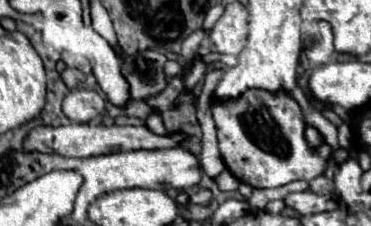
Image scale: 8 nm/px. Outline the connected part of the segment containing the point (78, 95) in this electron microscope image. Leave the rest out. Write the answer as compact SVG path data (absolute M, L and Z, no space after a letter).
M72 89L62 101L62 111L70 121L88 123L104 111L104 105L106 99L100 93L92 89Z

